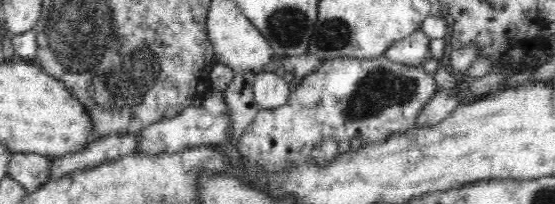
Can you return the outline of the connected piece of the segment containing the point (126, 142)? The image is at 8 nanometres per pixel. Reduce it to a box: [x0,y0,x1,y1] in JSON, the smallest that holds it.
[48,133,138,180]

